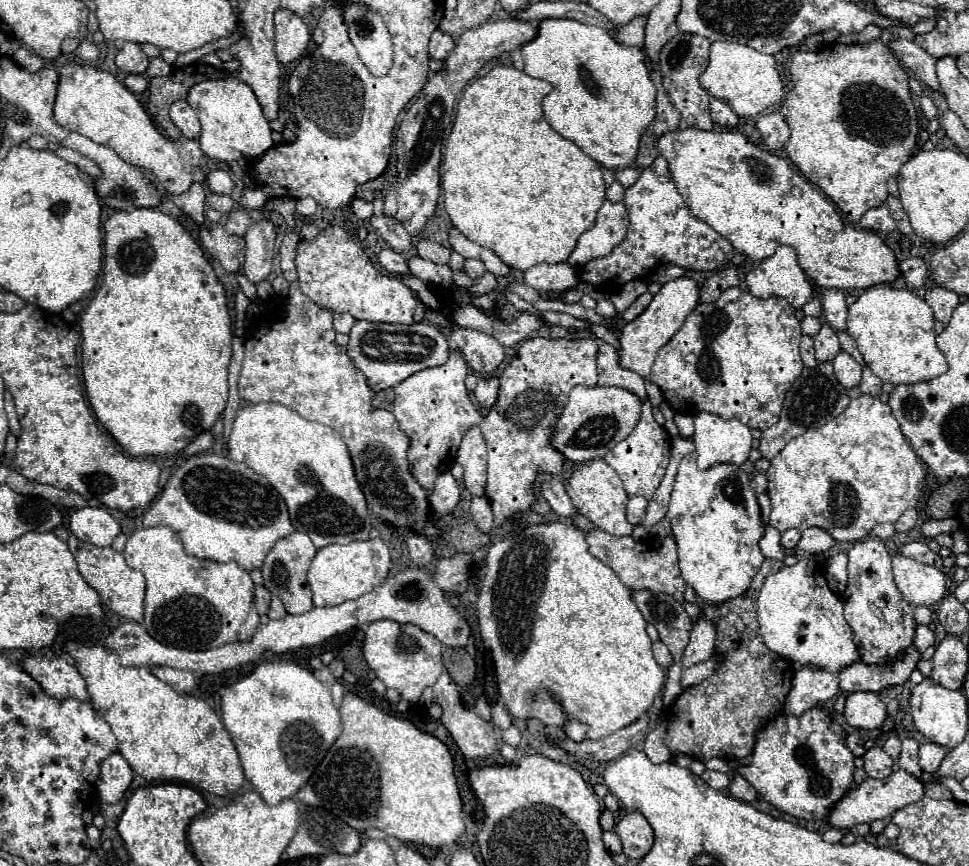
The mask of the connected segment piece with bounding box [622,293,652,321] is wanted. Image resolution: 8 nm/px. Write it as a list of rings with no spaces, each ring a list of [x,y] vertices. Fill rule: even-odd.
[[[644,293],[644,295],[638,297],[626,311],[622,311],[622,319],[624,319],[624,321],[634,321],[634,319],[650,305],[650,301],[652,301],[652,293]]]

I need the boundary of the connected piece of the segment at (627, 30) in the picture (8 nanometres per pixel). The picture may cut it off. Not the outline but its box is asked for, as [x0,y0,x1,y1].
[610,15,646,47]

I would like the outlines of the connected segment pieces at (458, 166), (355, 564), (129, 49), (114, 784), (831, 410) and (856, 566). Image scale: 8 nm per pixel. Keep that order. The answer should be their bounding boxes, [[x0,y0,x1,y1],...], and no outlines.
[[442,65,606,271],[308,539,390,605],[114,43,148,73],[98,753,132,803],[758,361,850,459],[844,537,916,665]]

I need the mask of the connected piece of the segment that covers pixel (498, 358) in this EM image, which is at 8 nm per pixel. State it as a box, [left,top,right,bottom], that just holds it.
[450,327,506,375]

